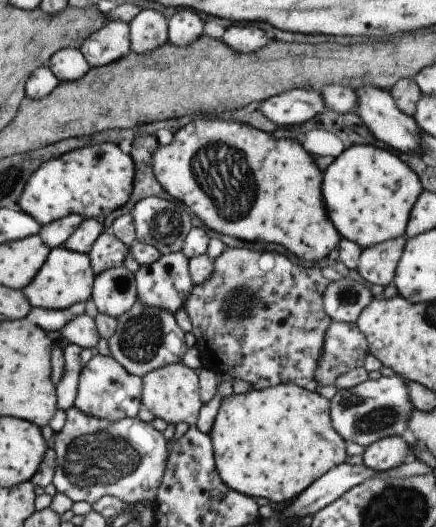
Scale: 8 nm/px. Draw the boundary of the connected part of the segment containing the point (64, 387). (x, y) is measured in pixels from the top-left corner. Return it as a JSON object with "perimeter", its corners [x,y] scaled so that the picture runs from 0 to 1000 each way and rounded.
{"perimeter":[[[158,651],[142,662],[147,681],[140,719],[131,723],[126,738],[128,774],[149,782],[165,772],[174,750],[179,717],[183,712],[183,666],[188,662],[167,651]]]}

